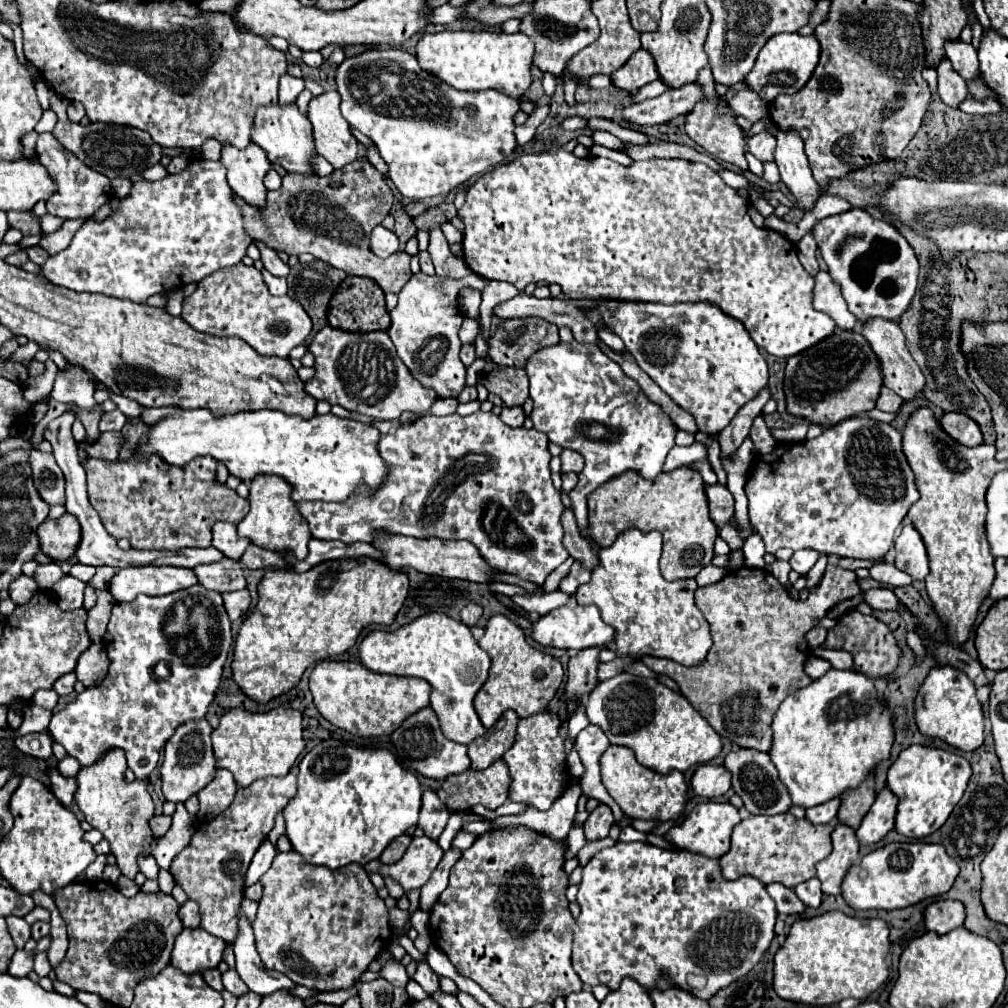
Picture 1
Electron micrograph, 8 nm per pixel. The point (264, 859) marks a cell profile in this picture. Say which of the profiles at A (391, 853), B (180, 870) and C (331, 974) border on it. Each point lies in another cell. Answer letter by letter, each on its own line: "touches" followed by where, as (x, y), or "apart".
A: apart
B: touches (251, 860)
C: touches (270, 866)

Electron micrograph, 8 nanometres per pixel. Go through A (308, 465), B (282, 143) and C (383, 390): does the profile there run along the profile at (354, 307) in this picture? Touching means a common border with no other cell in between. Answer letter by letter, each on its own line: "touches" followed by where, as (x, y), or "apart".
A: apart
B: apart
C: touches (355, 331)

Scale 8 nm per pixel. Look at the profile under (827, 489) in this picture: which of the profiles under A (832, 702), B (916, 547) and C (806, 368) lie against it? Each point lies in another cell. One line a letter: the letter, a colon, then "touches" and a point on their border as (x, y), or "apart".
A: apart
B: touches (895, 536)
C: touches (842, 420)

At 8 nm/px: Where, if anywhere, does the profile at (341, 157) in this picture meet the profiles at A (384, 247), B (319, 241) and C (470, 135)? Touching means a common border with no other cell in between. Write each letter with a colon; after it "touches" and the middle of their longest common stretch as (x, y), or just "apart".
A: apart
B: touches (346, 164)
C: touches (340, 109)

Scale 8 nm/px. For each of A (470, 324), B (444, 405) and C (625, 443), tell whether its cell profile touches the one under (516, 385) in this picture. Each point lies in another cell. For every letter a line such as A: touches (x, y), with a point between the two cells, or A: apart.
A: apart
B: apart
C: touches (528, 381)

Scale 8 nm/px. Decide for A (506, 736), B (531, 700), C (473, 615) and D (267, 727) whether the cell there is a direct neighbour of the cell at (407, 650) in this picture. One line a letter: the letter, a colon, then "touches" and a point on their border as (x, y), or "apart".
A: touches (478, 737)
B: touches (482, 685)
C: touches (465, 624)
D: apart

